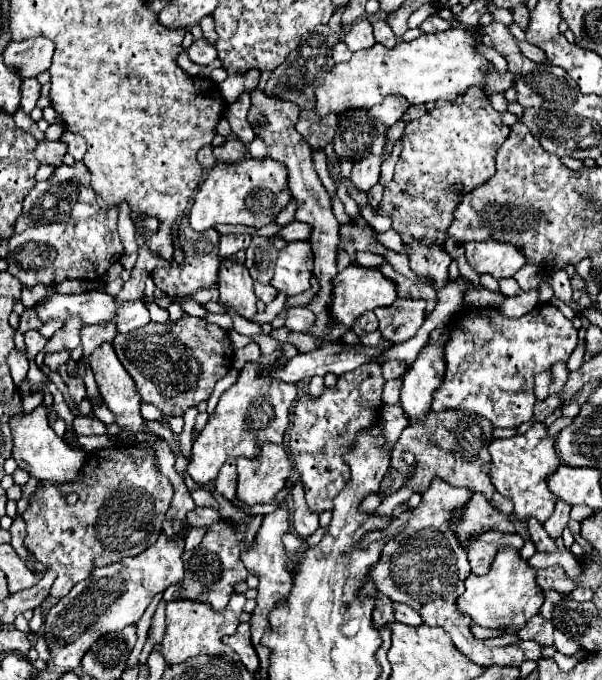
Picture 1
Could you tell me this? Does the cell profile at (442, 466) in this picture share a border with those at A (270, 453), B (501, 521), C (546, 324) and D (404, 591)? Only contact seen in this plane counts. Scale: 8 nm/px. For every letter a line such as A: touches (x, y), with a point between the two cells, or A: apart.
A: apart
B: touches (483, 494)
C: touches (465, 411)
D: touches (449, 483)

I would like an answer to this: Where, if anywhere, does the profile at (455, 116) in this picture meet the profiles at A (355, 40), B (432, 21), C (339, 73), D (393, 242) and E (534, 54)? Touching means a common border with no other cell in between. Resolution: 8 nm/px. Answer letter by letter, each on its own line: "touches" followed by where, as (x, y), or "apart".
A: apart
B: apart
C: touches (463, 94)
D: touches (398, 234)
E: apart

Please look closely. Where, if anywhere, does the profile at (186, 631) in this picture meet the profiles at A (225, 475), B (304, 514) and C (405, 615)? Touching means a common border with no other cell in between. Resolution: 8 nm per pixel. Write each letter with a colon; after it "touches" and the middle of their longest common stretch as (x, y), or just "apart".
A: apart
B: apart
C: apart

